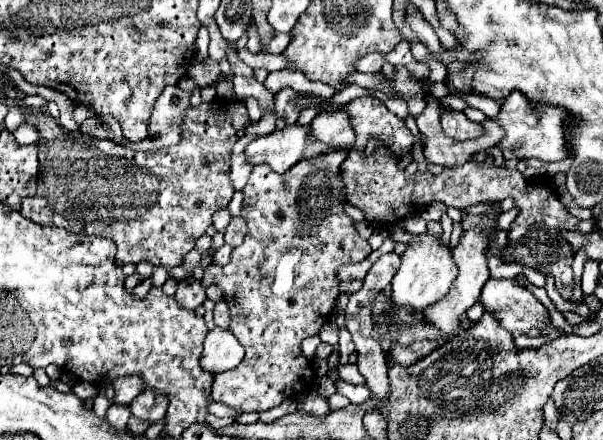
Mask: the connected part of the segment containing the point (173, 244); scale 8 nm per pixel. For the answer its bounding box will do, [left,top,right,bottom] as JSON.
[21,98,250,268]

